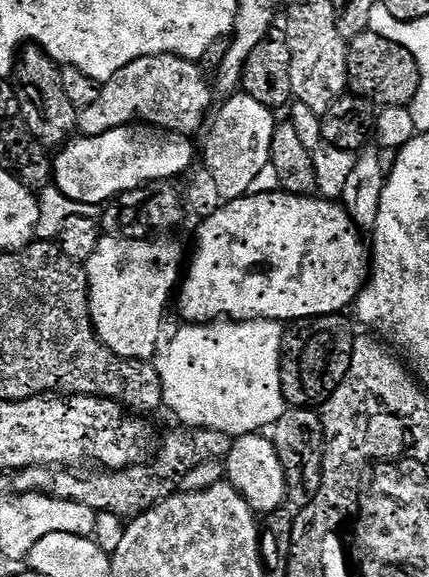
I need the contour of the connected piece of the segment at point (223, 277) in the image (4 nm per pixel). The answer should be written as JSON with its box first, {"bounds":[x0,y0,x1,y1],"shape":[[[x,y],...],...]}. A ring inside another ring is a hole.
{"bounds":[177,190,365,325],"shape":[[[285,190],[278,191],[255,191],[254,193],[248,193],[242,195],[240,199],[233,199],[227,202],[224,202],[221,207],[217,209],[212,216],[209,216],[207,219],[202,220],[198,224],[199,227],[199,236],[195,239],[195,256],[191,259],[191,268],[186,268],[185,274],[181,279],[181,286],[177,291],[177,299],[179,295],[179,311],[184,315],[186,322],[191,325],[211,325],[216,321],[242,321],[245,319],[278,319],[280,321],[302,321],[304,319],[316,319],[318,315],[338,315],[340,313],[346,312],[354,304],[356,297],[359,295],[360,291],[363,289],[365,282],[365,251],[363,255],[363,239],[361,236],[360,228],[356,227],[355,222],[349,217],[349,213],[343,208],[342,202],[332,201],[329,199],[324,199],[322,197],[312,197],[311,195],[291,195]]]}

